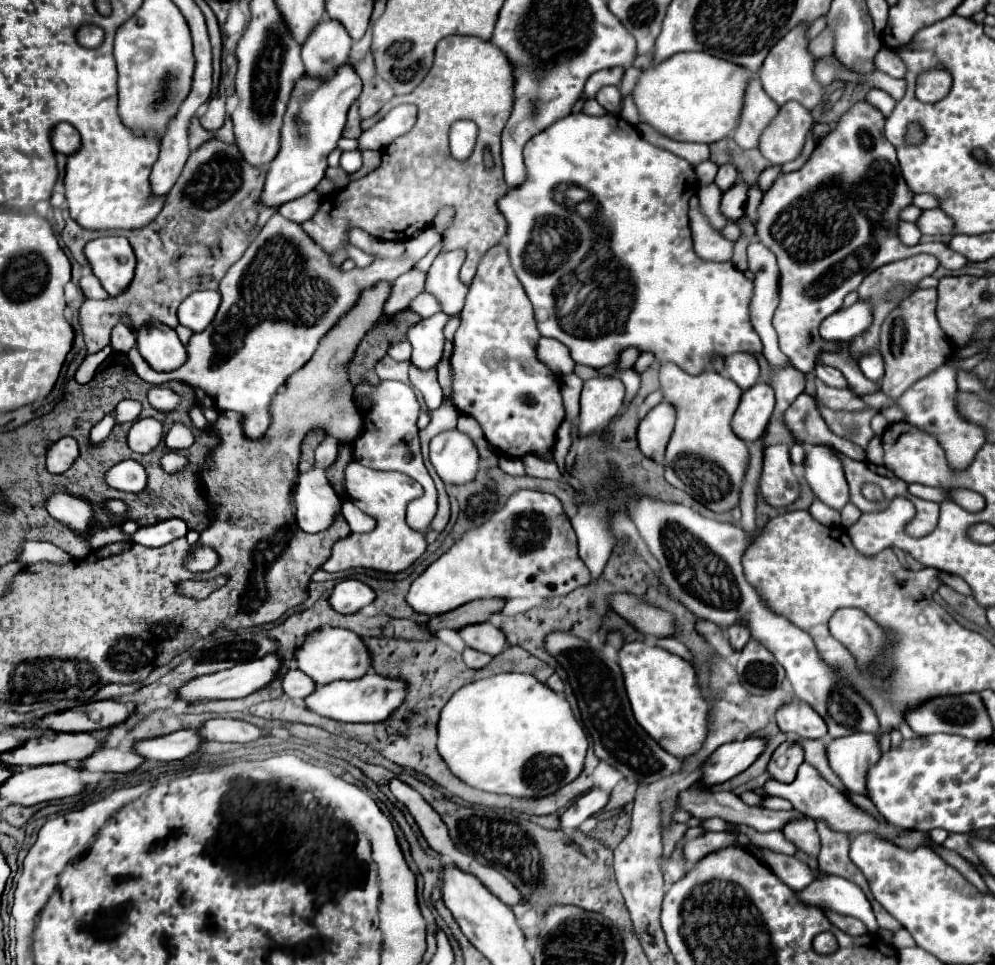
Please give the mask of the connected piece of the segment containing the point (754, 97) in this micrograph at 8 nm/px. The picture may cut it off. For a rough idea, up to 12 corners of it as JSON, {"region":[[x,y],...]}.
{"region":[[754,75],[732,139],[742,149],[758,147],[778,105]]}

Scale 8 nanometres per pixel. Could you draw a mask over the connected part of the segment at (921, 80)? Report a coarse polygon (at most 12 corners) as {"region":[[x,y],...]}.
{"region":[[946,67],[918,75],[916,97],[936,103],[948,95],[952,75]]}

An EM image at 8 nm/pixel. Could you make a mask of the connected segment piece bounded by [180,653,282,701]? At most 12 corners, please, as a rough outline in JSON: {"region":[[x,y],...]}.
{"region":[[278,653],[192,679],[184,701],[238,699],[278,675]]}

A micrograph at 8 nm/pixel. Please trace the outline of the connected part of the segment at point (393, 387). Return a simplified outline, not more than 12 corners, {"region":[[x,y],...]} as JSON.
{"region":[[358,381],[370,399],[354,461],[424,487],[406,522],[428,529],[436,487],[418,441],[420,405],[400,381]]}

